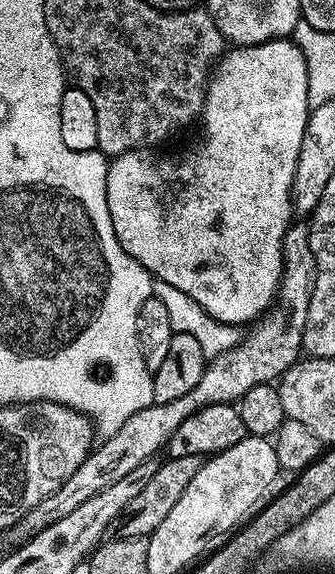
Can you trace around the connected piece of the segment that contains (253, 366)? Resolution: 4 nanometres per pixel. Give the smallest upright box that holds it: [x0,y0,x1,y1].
[17,220,316,537]

